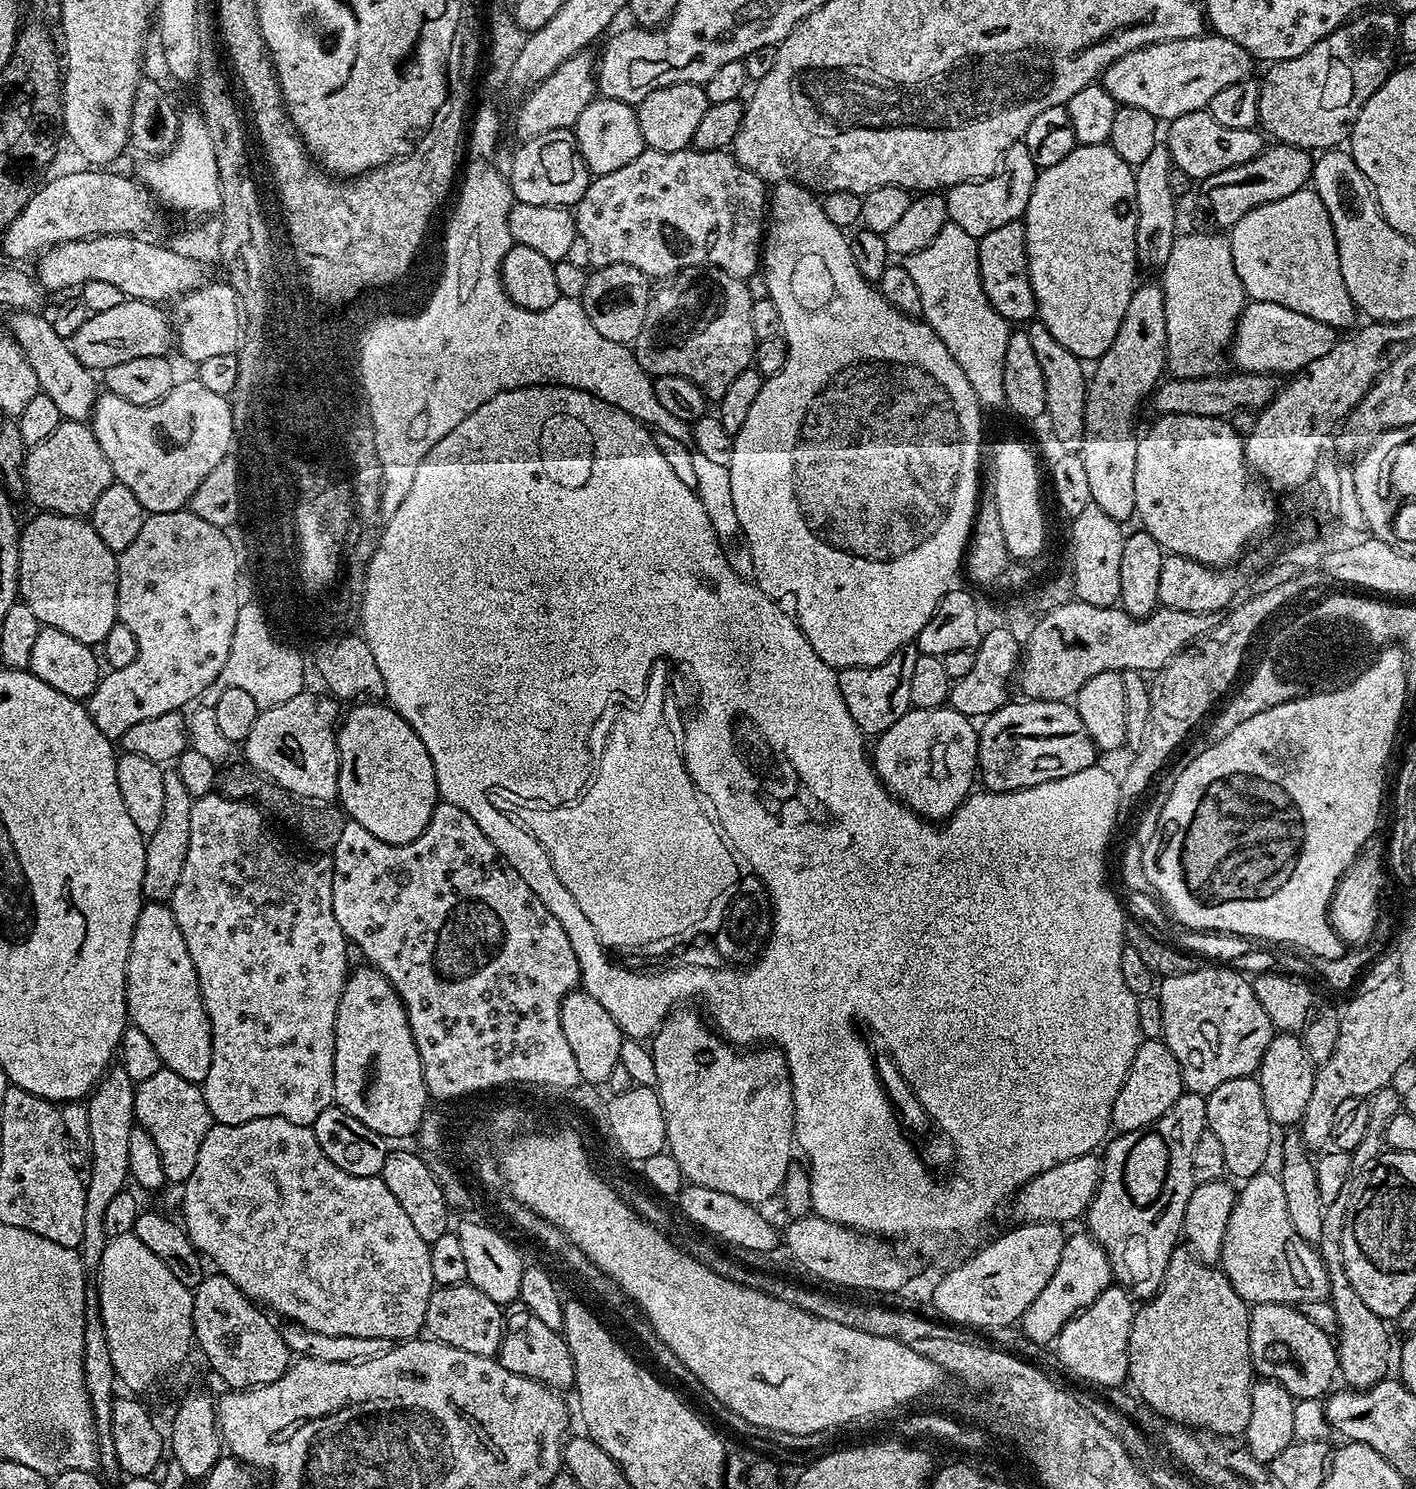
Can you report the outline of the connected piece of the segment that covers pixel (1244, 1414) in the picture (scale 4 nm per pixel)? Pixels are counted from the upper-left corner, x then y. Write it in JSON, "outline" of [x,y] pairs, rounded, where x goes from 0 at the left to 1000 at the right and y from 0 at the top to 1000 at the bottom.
{"outline":[[[839,839],[828,841],[826,848],[823,850],[822,861],[819,863],[819,866],[817,866],[816,870],[807,874],[802,879],[799,884],[798,901],[797,902],[797,927],[798,929],[802,931],[802,938],[818,950],[822,951],[823,953],[830,954],[833,956],[839,957],[841,960],[850,960],[863,964],[876,964],[879,962],[880,958],[883,955],[883,939],[884,938],[884,930],[886,929],[884,913],[883,912],[882,880],[883,877],[871,866],[871,864],[869,864],[869,861],[864,858],[864,854],[861,851],[849,848]]]}

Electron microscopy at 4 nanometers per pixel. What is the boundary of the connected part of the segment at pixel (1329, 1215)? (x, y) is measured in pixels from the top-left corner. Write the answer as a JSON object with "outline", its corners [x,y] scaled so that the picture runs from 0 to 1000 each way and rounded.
{"outline":[[[954,794],[948,797],[948,802],[942,805],[935,812],[934,818],[934,831],[931,836],[931,840],[934,848],[936,850],[936,856],[939,858],[939,874],[942,877],[942,882],[945,885],[945,902],[944,903],[944,915],[945,924],[950,927],[951,931],[955,934],[970,932],[974,927],[981,923],[980,915],[984,913],[984,903],[980,898],[980,892],[978,884],[970,882],[962,872],[959,872],[959,866],[953,864],[953,858],[951,856],[951,850],[948,845],[948,826],[951,826],[951,818],[952,811],[955,807]]]}

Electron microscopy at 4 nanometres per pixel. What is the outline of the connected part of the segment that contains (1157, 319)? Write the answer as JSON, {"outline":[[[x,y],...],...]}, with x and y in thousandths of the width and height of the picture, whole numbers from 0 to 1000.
{"outline":[[[816,189],[803,190],[798,206],[795,206],[795,214],[792,214],[787,230],[784,230],[784,235],[773,242],[772,250],[770,248],[766,267],[766,298],[761,302],[762,306],[767,310],[771,338],[792,351],[800,349],[802,343],[801,310],[804,290],[799,288],[802,273],[823,252],[824,235],[822,194]]]}

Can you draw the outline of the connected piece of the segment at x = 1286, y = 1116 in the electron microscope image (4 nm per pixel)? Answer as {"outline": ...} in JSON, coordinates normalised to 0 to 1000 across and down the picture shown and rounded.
{"outline":[[[911,693],[899,695],[897,702],[894,702],[894,708],[888,718],[891,740],[894,740],[894,748],[898,752],[899,756],[917,756],[922,748],[922,743],[928,732],[929,723],[929,717],[926,711],[923,709],[918,696]]]}

